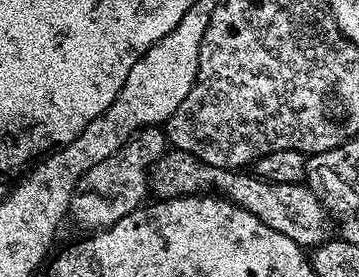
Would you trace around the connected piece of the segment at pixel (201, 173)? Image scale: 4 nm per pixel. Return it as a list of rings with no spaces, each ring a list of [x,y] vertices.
[[[172,148],[159,157],[149,170],[149,189],[156,198],[168,201],[174,197],[197,197],[200,195],[218,195],[226,197],[237,207],[249,211],[249,215],[257,215],[265,227],[273,227],[273,231],[281,231],[281,235],[289,235],[298,245],[316,247],[328,240],[328,218],[319,204],[314,191],[306,184],[273,183],[263,177],[256,177],[251,171],[236,171],[213,167],[197,155],[189,155],[185,151]]]

